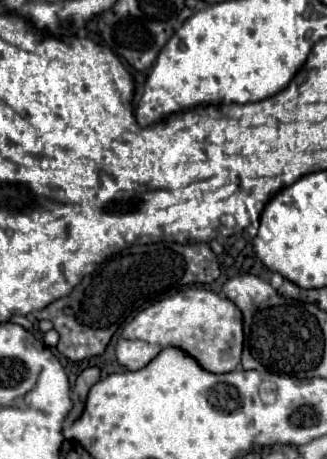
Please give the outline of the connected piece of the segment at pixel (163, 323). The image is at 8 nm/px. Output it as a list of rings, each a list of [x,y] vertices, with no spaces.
[[[201,286],[187,287],[150,304],[125,324],[123,335],[117,341],[117,361],[129,371],[137,371],[165,347],[187,351],[205,371],[235,371],[243,349],[243,315],[233,301]]]

